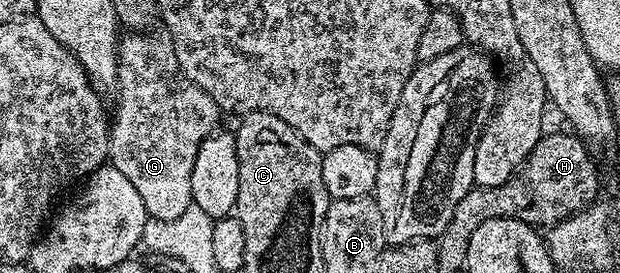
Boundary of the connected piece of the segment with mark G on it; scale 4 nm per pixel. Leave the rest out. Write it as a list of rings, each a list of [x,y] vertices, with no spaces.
[[[162,27],[145,33],[128,32],[126,36],[120,40],[119,83],[117,86],[117,94],[118,93],[119,107],[116,109],[115,113],[113,111],[113,120],[109,125],[110,164],[115,165],[117,171],[121,171],[121,175],[125,175],[125,179],[129,179],[129,183],[133,183],[133,187],[137,187],[137,195],[141,195],[141,203],[145,203],[145,211],[147,212],[148,218],[156,217],[161,220],[177,219],[179,215],[184,214],[187,207],[193,204],[191,199],[193,159],[197,159],[197,151],[201,147],[203,140],[210,137],[212,133],[220,128],[219,117],[221,118],[221,111],[217,107],[217,103],[213,103],[213,99],[205,91],[201,91],[201,87],[197,87],[197,83],[193,83],[183,74],[181,67],[177,63],[177,55],[173,51],[173,39],[167,34],[167,30]]]

